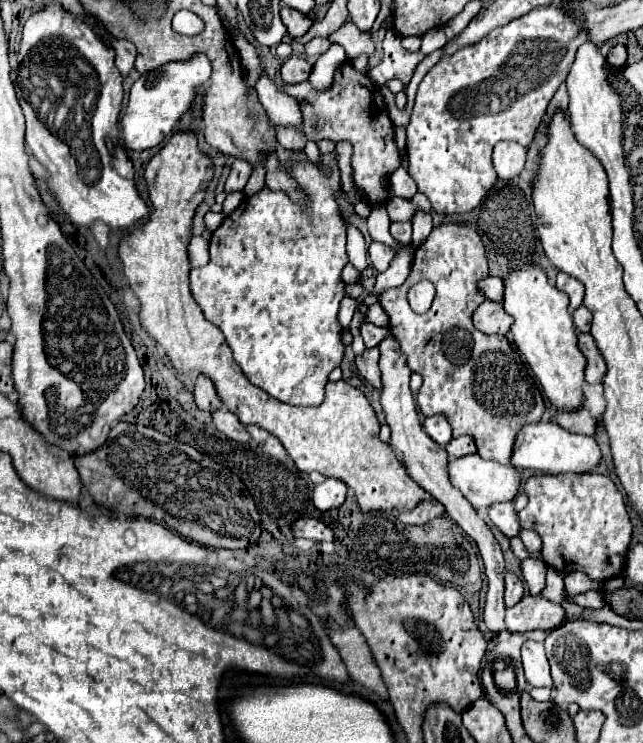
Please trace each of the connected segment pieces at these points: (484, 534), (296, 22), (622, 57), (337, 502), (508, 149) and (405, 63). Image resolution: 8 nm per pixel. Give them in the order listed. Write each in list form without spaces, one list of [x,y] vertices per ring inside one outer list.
[[[387,337],[381,341],[379,345],[381,349],[381,359],[379,359],[379,367],[381,367],[381,379],[383,379],[383,391],[381,391],[381,407],[385,411],[385,421],[391,427],[391,447],[399,453],[407,475],[417,481],[425,491],[429,491],[439,503],[443,503],[445,513],[471,537],[475,539],[479,553],[483,557],[483,565],[485,565],[485,575],[489,581],[489,591],[487,591],[487,601],[485,601],[485,609],[483,609],[483,619],[489,631],[499,633],[505,629],[503,617],[505,617],[505,603],[503,603],[503,553],[501,547],[491,531],[491,527],[475,513],[475,509],[469,505],[469,501],[465,501],[465,497],[461,495],[459,489],[455,489],[449,483],[449,477],[445,473],[445,461],[447,461],[447,451],[437,445],[425,431],[423,425],[419,421],[419,413],[409,389],[409,375],[411,369],[405,365],[405,355],[401,353],[397,341],[393,337]]]
[[[291,7],[281,9],[281,19],[283,19],[291,37],[303,37],[313,25],[311,17],[307,17],[305,13],[301,13],[297,9],[291,9]]]
[[[619,43],[619,45],[615,45],[615,47],[609,51],[607,63],[613,65],[613,67],[623,67],[625,61],[627,61],[627,47]]]
[[[325,479],[323,483],[315,485],[313,489],[313,505],[319,511],[329,511],[341,507],[347,497],[347,485],[339,479]]]
[[[497,143],[493,149],[493,167],[497,171],[497,177],[503,179],[515,179],[517,175],[521,175],[523,167],[525,167],[525,155],[527,149],[517,145],[517,143]]]
[[[389,29],[385,35],[383,55],[385,57],[383,57],[381,65],[377,65],[368,71],[370,79],[379,87],[393,78],[401,79],[403,83],[409,83],[413,69],[425,57],[423,53],[409,53],[407,49],[403,49],[401,37],[393,29]]]

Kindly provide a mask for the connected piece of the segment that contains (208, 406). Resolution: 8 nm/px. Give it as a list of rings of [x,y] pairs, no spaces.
[[[199,375],[195,379],[195,403],[199,409],[205,409],[205,411],[211,411],[211,409],[217,409],[221,407],[221,399],[217,395],[217,389],[215,389],[215,383],[207,377],[207,375]]]

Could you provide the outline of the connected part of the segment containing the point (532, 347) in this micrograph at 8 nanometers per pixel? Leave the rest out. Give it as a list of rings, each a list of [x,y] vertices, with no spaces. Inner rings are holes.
[[[523,265],[511,271],[511,275],[505,279],[505,285],[501,277],[485,277],[479,287],[487,299],[497,303],[503,301],[505,311],[515,319],[511,325],[513,343],[531,365],[537,381],[543,387],[547,401],[557,411],[567,411],[567,413],[579,411],[585,403],[583,383],[585,383],[587,359],[577,347],[575,325],[567,311],[569,297],[557,291],[557,287],[547,281],[545,271],[537,265]]]

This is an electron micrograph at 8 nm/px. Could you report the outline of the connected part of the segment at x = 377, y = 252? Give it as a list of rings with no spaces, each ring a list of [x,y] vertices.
[[[375,241],[369,245],[369,259],[371,259],[373,267],[379,273],[389,267],[389,263],[393,261],[393,257],[395,257],[395,251],[391,247],[387,247],[383,243],[375,243]]]

